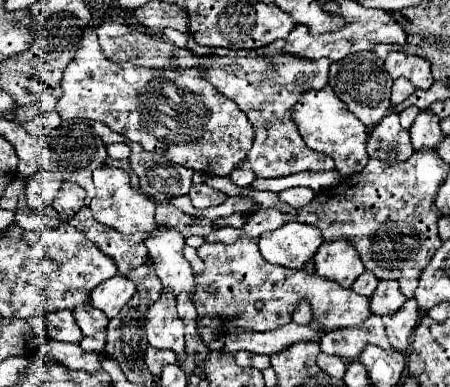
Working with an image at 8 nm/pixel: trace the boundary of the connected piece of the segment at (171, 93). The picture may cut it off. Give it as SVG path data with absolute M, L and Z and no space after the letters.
M92 28L86 32L86 38L82 38L80 52L66 66L60 88L62 96L56 102L56 112L64 120L100 120L118 134L126 136L130 142L144 146L144 150L156 152L174 164L182 164L210 176L228 176L238 166L238 162L246 158L246 152L252 146L254 132L248 118L232 100L218 94L218 90L214 90L214 86L202 78L202 68L170 70L168 66L162 70L150 70L136 68L132 64L112 64L102 54Z

